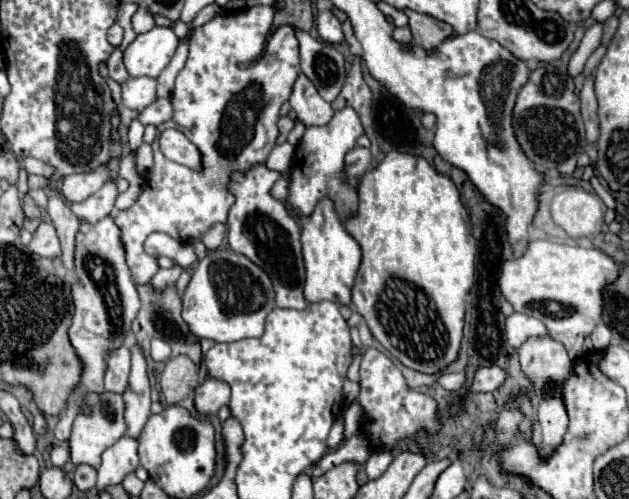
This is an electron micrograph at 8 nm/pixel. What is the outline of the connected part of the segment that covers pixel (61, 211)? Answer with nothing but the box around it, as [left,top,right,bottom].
[48,189,80,271]

